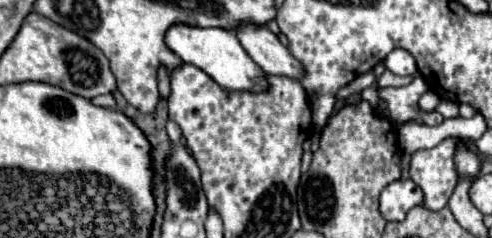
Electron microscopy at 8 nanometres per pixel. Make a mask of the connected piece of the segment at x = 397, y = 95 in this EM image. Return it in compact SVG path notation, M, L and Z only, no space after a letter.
M419 76L411 84L401 86L401 88L381 88L381 86L377 86L377 96L385 102L387 112L389 112L389 120L395 126L399 126L407 120L421 120L427 126L437 126L445 118L437 112L423 112L417 106L417 100L425 90L427 90L427 84Z

